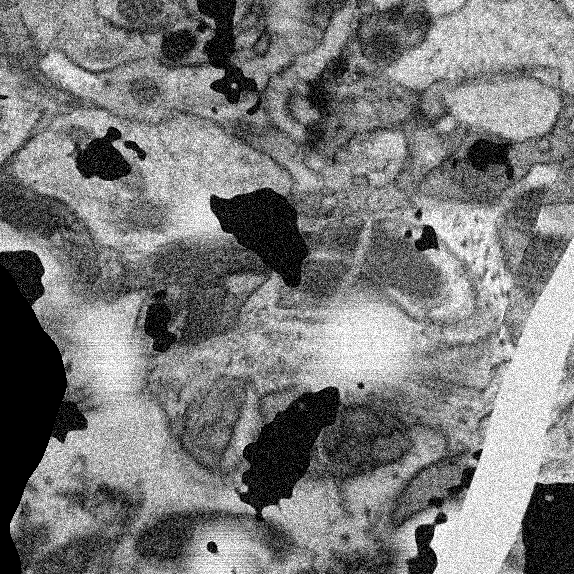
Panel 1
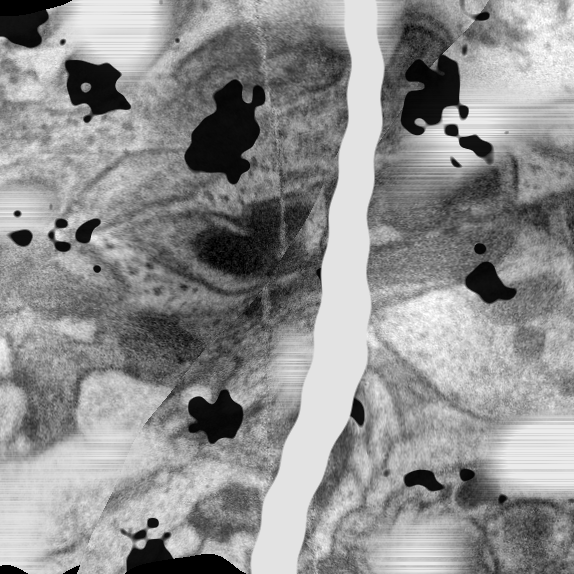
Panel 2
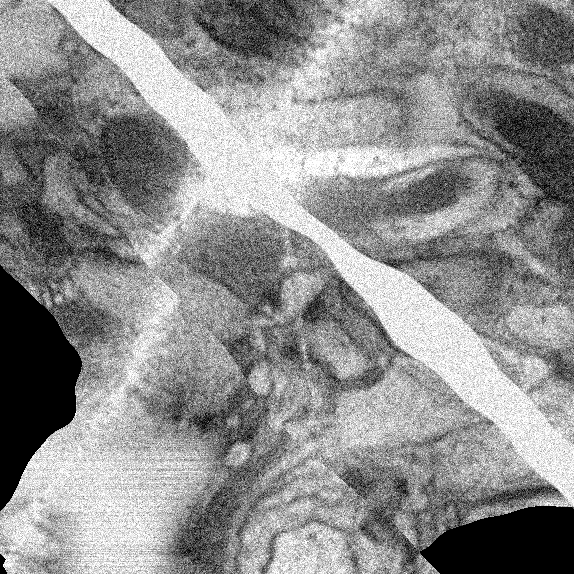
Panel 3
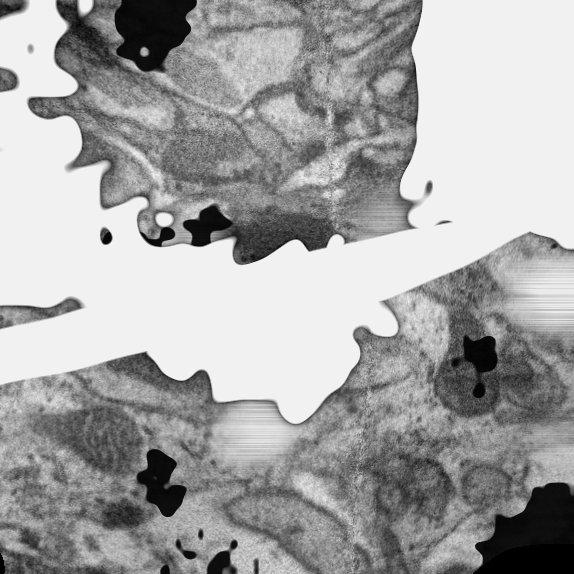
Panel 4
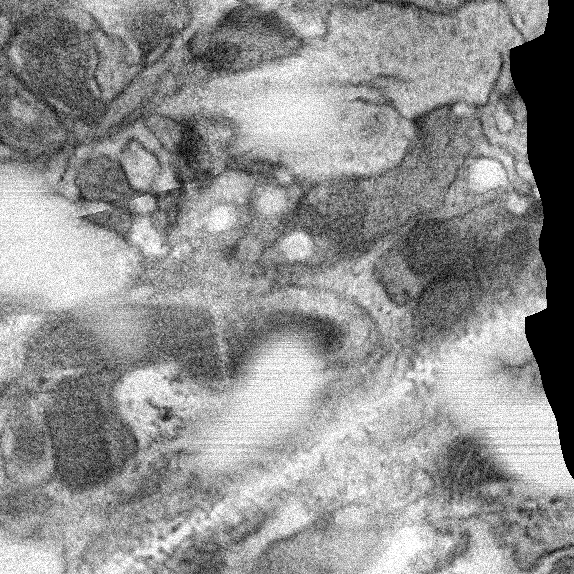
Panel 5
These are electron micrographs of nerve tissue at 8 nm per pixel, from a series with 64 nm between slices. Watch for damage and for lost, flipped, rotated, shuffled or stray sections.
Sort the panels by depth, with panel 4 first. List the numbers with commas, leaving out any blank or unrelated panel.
4, 3, 5, 2, 1

